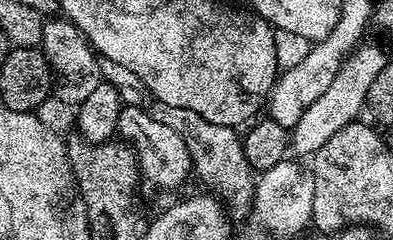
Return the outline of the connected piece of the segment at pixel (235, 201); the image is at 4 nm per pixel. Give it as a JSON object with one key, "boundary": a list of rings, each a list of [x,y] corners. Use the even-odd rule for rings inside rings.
{"boundary":[[[161,102],[149,105],[148,111],[156,122],[164,122],[164,126],[172,126],[180,138],[184,138],[184,146],[188,146],[193,175],[222,202],[231,221],[245,221],[254,206],[254,186],[256,173],[254,167],[244,158],[242,136],[231,125],[208,122],[196,110],[186,110],[184,106],[168,106]]]}

